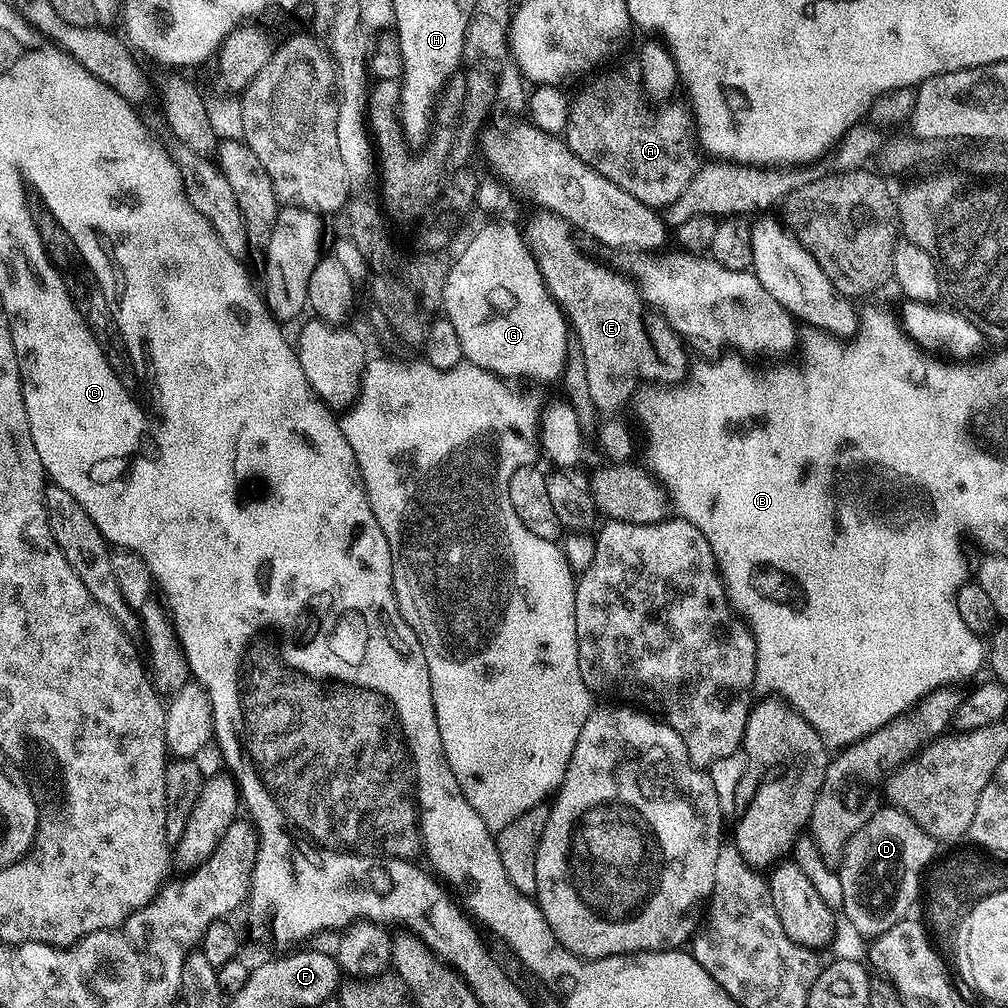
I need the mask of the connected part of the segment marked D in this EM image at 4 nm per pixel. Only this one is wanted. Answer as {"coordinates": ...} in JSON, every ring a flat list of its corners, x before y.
{"coordinates":[[891,806,877,807,866,826,850,838,838,871,844,903,842,915,858,935,881,936,911,913,908,911,920,892,920,884,922,888,922,877,929,867,928,844,930,837,926,830,922,830,914,818]]}

